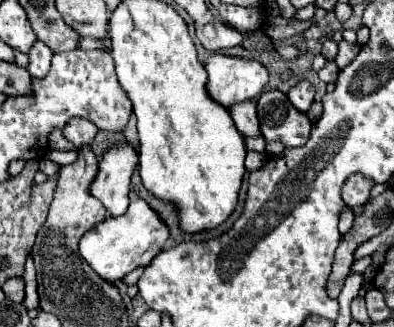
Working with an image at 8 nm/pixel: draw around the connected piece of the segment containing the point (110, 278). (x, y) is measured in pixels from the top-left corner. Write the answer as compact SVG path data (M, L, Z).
M140 198L132 200L126 214L118 218L104 218L100 224L96 224L92 230L88 230L80 242L78 250L82 258L90 264L90 268L106 282L116 282L130 274L138 266L148 266L150 260L160 254L166 238L168 238L168 226L158 218L158 214Z

